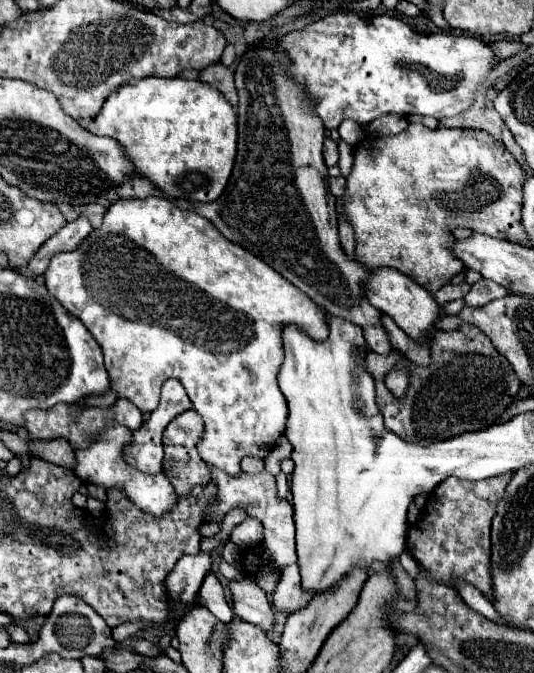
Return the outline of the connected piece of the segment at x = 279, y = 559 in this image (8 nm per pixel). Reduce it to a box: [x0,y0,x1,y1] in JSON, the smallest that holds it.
[207,469,297,569]

